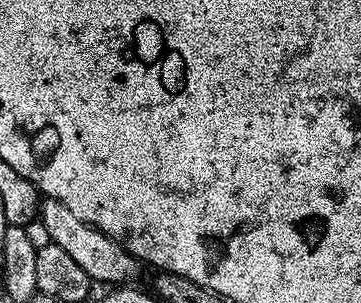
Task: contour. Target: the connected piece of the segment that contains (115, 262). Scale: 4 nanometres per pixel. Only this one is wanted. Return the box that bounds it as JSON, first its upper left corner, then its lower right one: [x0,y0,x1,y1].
[40,199,140,286]

